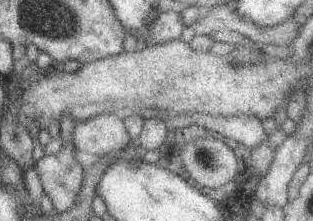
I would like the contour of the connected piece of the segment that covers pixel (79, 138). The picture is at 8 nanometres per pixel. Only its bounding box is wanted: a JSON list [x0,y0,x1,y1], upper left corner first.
[71,113,129,156]

